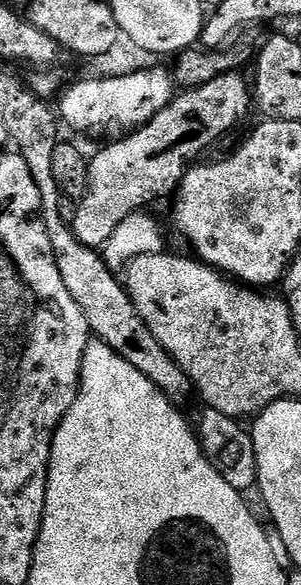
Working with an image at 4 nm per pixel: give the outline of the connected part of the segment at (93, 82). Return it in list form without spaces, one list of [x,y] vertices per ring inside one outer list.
[[[166,67],[149,68],[113,79],[84,78],[68,86],[60,95],[57,110],[62,120],[73,130],[83,134],[105,134],[118,138],[145,125],[175,96],[175,82]]]

